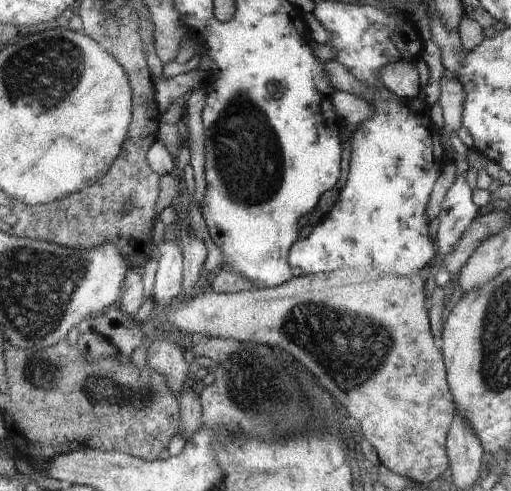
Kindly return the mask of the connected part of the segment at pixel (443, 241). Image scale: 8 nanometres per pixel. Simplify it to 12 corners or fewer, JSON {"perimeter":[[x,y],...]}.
{"perimeter":[[449,133],[456,178],[437,215],[433,262],[454,251],[479,208],[466,182],[469,148]]}

